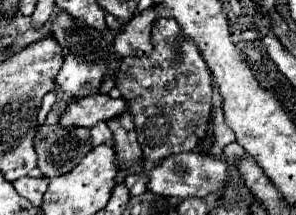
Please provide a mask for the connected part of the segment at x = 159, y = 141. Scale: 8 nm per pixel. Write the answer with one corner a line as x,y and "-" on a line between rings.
160,18
152,26
154,52
146,58
124,58
116,72
116,88
126,98
128,108
134,116
138,142
142,146
146,168
142,174
128,176
124,184
130,190
130,198
146,192
146,172
154,168
162,158
186,150
194,150
206,136
208,122
212,118
212,76
196,50
194,42
182,42
176,52
176,36
180,28
174,20

